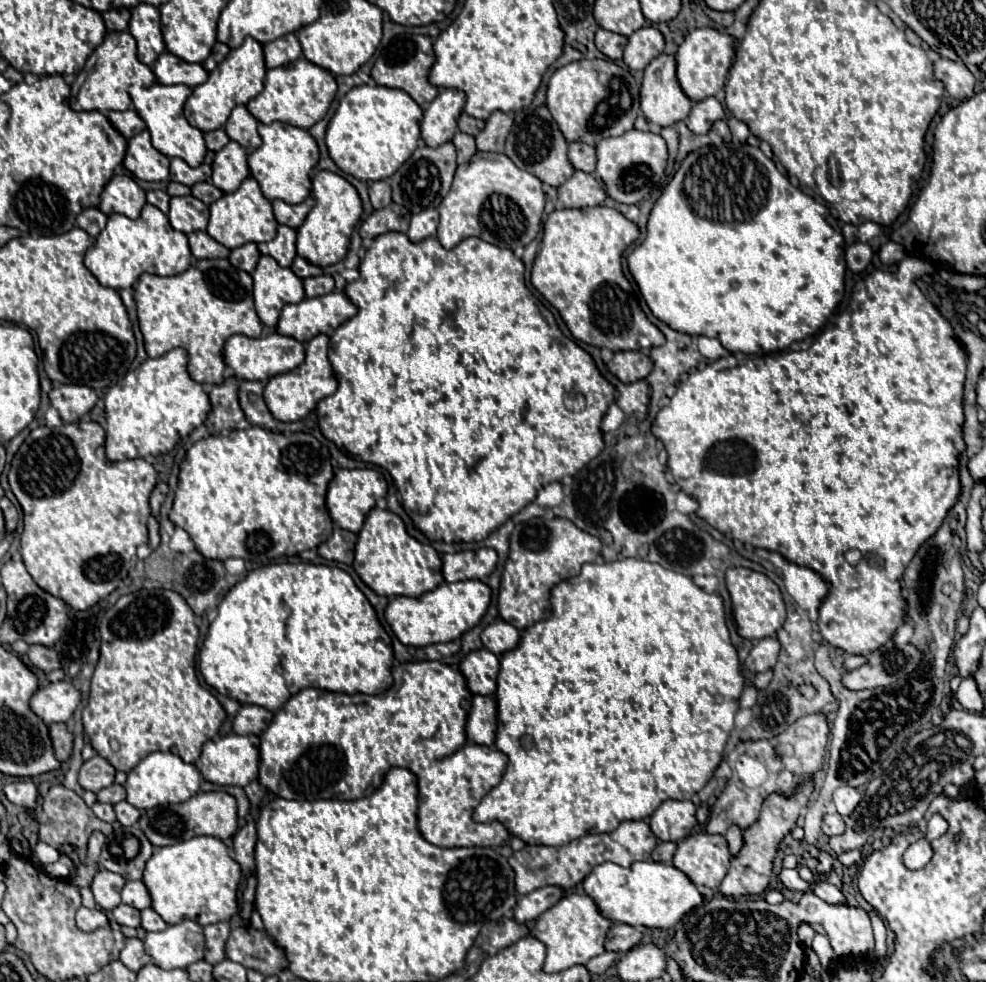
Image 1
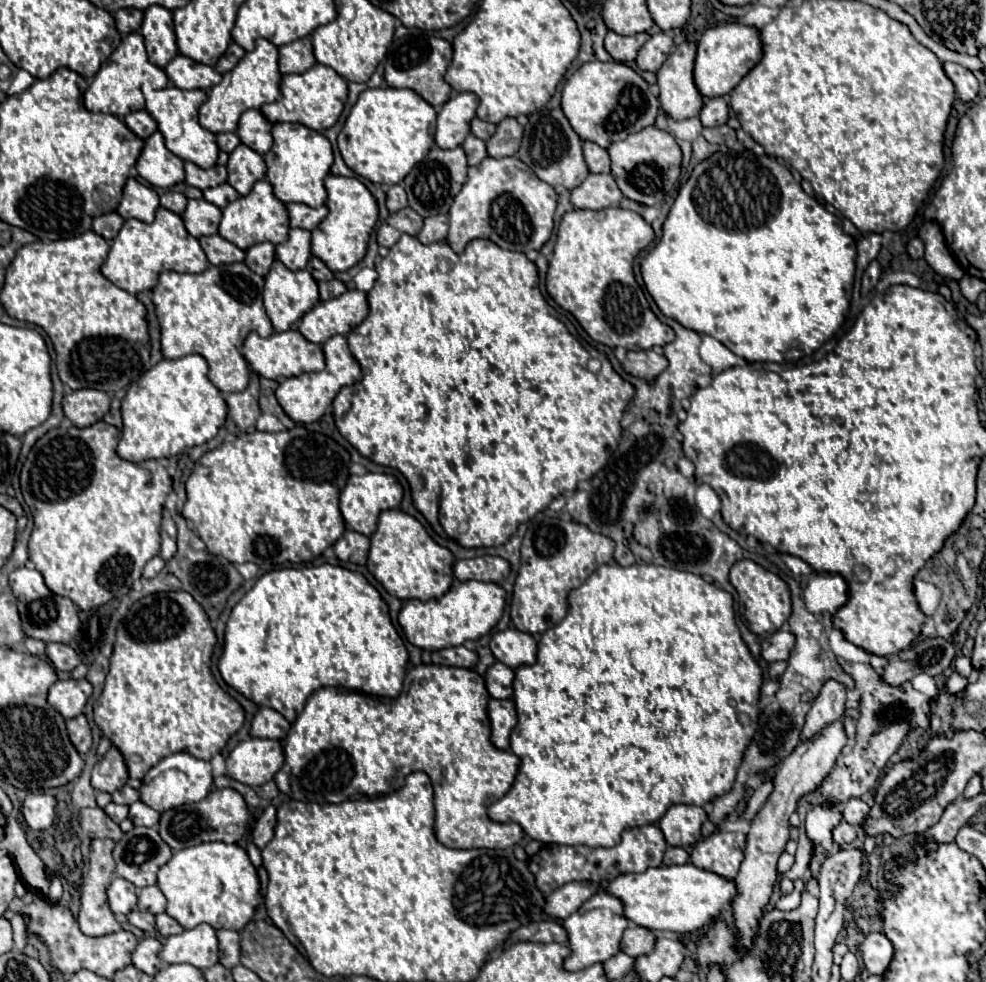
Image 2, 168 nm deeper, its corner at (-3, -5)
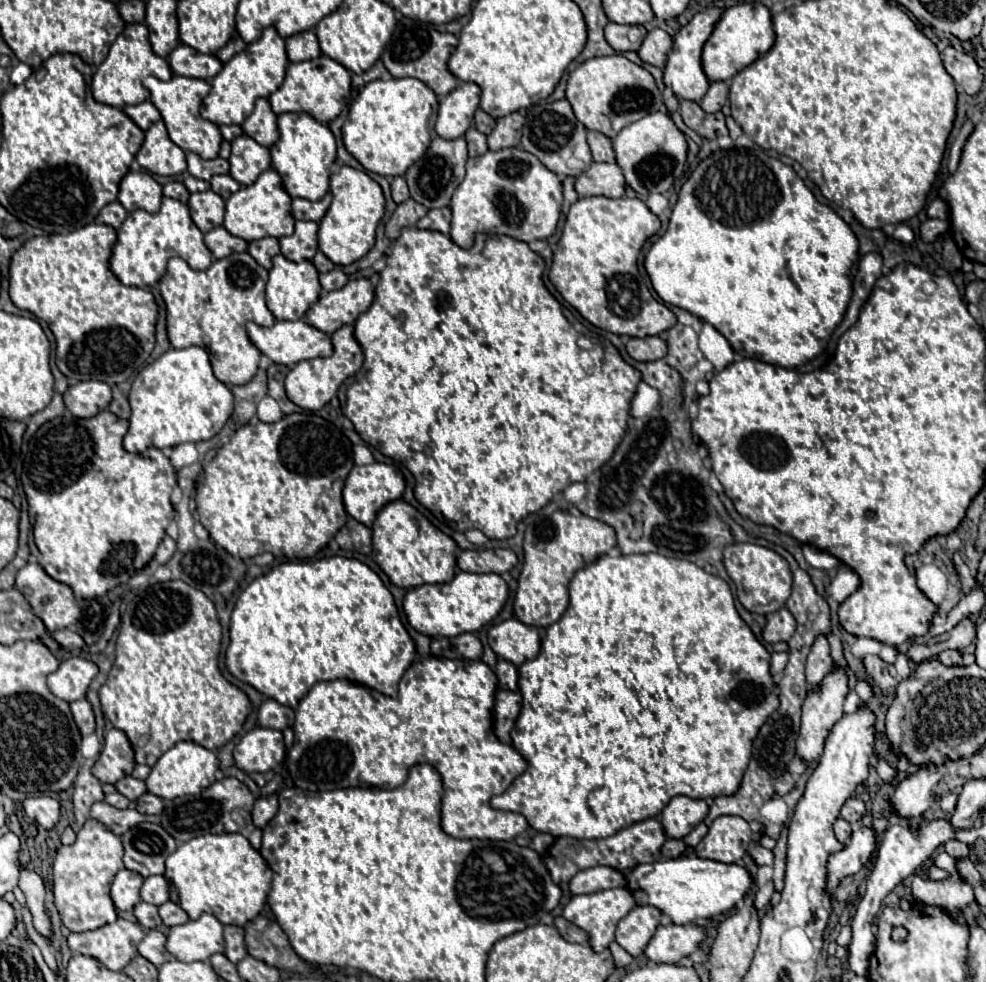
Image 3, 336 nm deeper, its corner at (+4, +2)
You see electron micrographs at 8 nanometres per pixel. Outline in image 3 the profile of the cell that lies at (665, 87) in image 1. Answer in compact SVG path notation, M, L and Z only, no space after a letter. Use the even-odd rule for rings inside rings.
M706 8L706 10L698 12L674 38L674 46L668 54L668 62L666 62L666 68L664 68L664 82L682 100L700 102L702 96L706 94L706 90L710 88L710 80L708 80L708 76L702 68L702 48L704 48L706 40L710 38L710 34L714 30L714 24L720 20L722 12L724 12L722 8Z

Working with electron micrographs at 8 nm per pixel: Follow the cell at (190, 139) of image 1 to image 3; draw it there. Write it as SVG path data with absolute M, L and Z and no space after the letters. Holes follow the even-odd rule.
M148 76L144 80L144 86L150 90L150 100L160 110L162 120L164 120L174 144L178 144L184 152L196 152L202 158L218 158L220 142L222 142L220 128L214 122L204 120L200 116L200 104L210 92L210 82L190 80L186 76L174 76L168 82L164 82L154 76Z

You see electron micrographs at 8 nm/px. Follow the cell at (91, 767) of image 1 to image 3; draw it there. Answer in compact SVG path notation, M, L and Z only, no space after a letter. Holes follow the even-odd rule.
M112 728L104 738L104 748L100 752L98 762L94 764L92 774L100 782L116 784L118 780L132 774L136 762L134 762L134 750L126 738L126 734L118 728Z

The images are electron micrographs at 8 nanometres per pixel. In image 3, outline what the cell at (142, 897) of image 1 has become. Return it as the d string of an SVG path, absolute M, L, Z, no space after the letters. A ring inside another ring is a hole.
M150 876L150 878L146 878L140 896L142 896L144 902L154 904L154 906L160 906L160 904L168 902L170 900L168 880L164 876Z

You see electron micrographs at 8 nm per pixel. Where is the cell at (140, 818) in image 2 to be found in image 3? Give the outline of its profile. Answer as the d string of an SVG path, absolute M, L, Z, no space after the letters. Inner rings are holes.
M146 792L144 796L138 798L138 810L142 814L162 814L164 800L158 798L158 796L154 796L154 794L150 794L150 792Z

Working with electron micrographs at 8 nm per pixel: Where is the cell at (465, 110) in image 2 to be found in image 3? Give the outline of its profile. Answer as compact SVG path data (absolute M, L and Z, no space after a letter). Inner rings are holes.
M462 82L458 88L454 88L450 94L446 94L440 102L438 118L436 118L436 134L440 138L460 138L474 122L474 112L480 104L480 88L474 82Z

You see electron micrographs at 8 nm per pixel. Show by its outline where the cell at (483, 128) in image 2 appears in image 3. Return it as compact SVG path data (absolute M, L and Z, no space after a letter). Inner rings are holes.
M476 110L476 116L474 116L474 126L482 132L482 134L490 134L492 130L494 130L494 126L496 126L496 120L492 118L492 116L488 116L486 112L482 112L482 110Z

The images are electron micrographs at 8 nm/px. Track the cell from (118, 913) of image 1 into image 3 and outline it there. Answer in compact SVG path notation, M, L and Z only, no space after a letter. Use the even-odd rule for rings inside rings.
M138 902L136 908L134 908L134 914L138 918L138 922L144 926L144 928L158 928L162 924L162 918L158 916L158 908L154 904L148 904L148 902Z

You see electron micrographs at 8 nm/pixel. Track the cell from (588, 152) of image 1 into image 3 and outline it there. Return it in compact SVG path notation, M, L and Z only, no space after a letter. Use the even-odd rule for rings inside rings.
M588 132L588 144L594 156L594 162L614 162L614 148L612 148L612 140L608 136L604 136L602 132Z

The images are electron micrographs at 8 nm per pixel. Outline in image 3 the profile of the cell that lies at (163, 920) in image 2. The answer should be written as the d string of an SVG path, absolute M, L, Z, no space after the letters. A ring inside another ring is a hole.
M166 902L160 906L160 916L162 916L162 922L166 926L176 926L176 924L186 924L190 918L188 914L176 904L176 902Z

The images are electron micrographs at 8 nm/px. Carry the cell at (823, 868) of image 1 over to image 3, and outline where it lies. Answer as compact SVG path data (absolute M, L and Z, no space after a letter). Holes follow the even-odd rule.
M860 826L858 830L854 830L844 850L836 852L828 860L828 892L834 894L836 888L840 886L840 880L844 880L846 876L858 872L864 864L868 864L874 850L876 850L874 828Z

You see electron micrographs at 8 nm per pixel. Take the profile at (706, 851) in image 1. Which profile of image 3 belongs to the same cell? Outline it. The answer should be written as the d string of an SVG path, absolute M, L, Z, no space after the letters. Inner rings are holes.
M720 816L712 822L708 834L698 844L696 854L700 858L732 864L742 860L752 844L752 830L746 820L742 820L740 816Z

